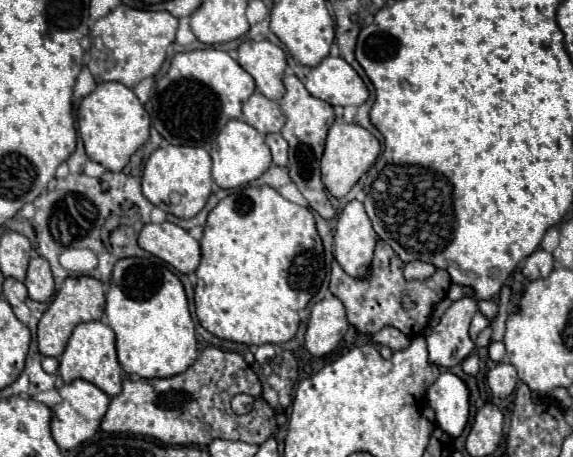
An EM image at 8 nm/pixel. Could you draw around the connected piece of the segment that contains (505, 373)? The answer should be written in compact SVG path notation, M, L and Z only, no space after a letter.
M499 362L489 370L487 382L495 398L507 398L517 386L517 370L509 362Z

